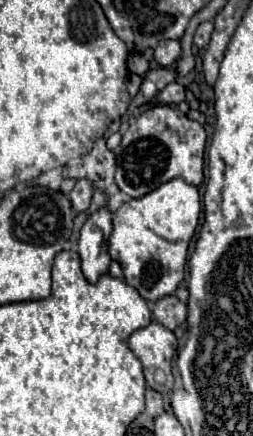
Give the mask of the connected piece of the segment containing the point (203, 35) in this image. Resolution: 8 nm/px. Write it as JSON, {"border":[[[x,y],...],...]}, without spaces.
{"border":[[[202,22],[202,24],[198,26],[196,34],[194,34],[194,44],[196,44],[198,48],[206,48],[208,42],[210,42],[212,30],[214,30],[214,24],[212,24],[212,22]]]}

